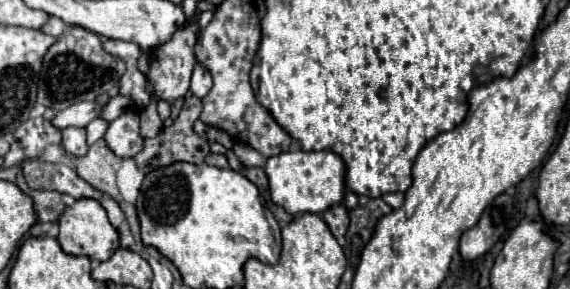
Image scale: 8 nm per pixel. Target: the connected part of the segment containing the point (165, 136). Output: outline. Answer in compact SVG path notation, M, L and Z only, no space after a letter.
M188 94L188 96L186 96L186 102L184 102L184 106L182 106L182 110L180 110L180 116L174 120L174 124L168 126L168 128L164 128L158 136L144 140L142 152L138 152L138 154L134 156L134 162L138 164L138 168L140 168L144 174L148 174L148 172L152 172L152 170L170 166L170 164L174 164L174 162L204 164L204 158L210 154L210 146L208 146L208 140L202 138L202 136L198 136L198 134L194 132L194 128L192 128L194 122L198 120L200 112L202 112L202 102L200 102L200 98Z

